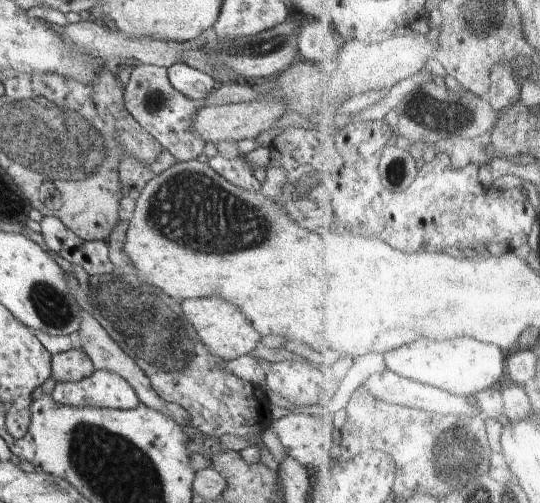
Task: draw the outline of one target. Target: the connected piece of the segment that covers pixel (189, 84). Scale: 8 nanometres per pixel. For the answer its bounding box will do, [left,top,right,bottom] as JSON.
[167,62,217,104]

